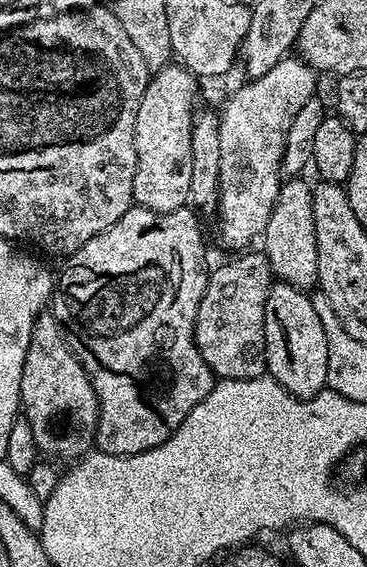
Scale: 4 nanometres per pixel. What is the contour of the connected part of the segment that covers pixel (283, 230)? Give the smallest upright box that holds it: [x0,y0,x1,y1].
[261,178,318,293]

